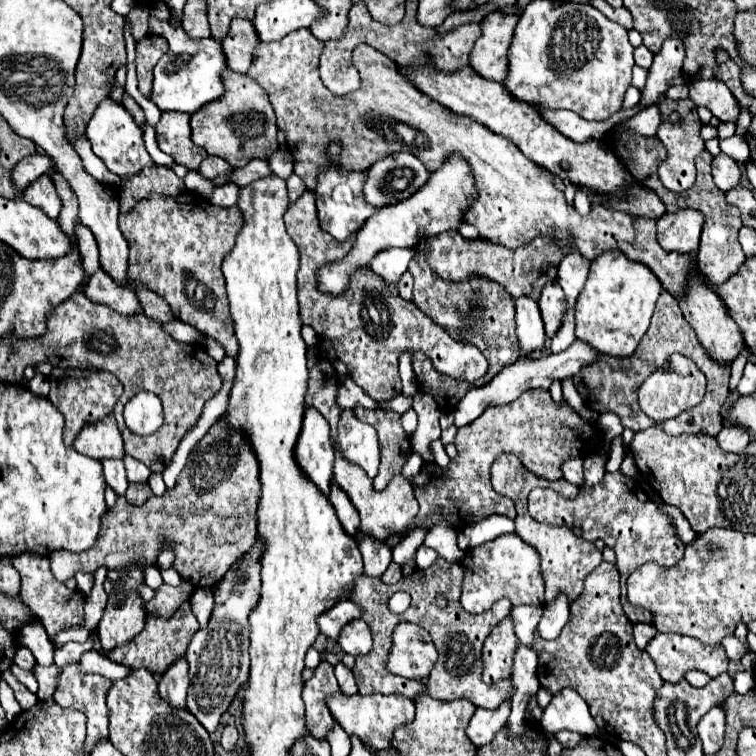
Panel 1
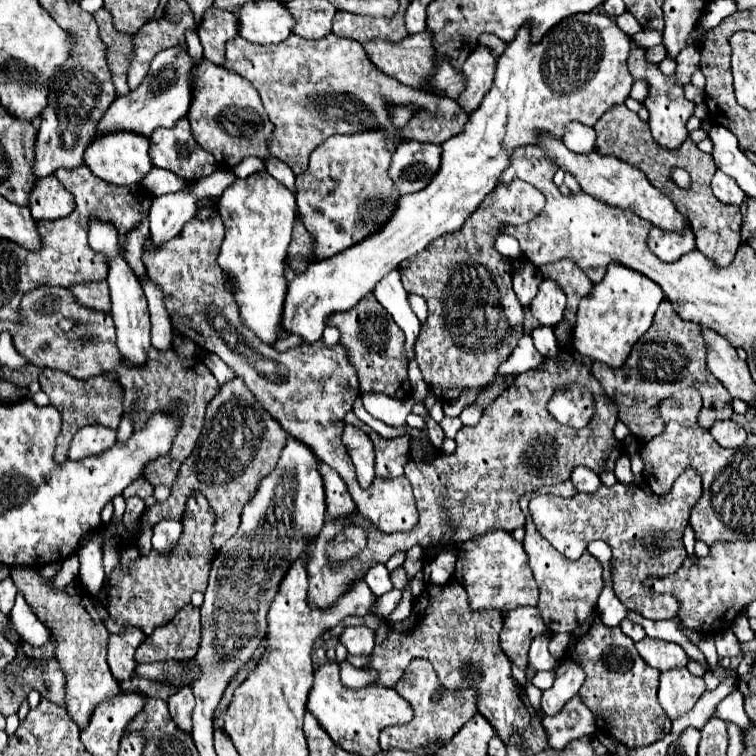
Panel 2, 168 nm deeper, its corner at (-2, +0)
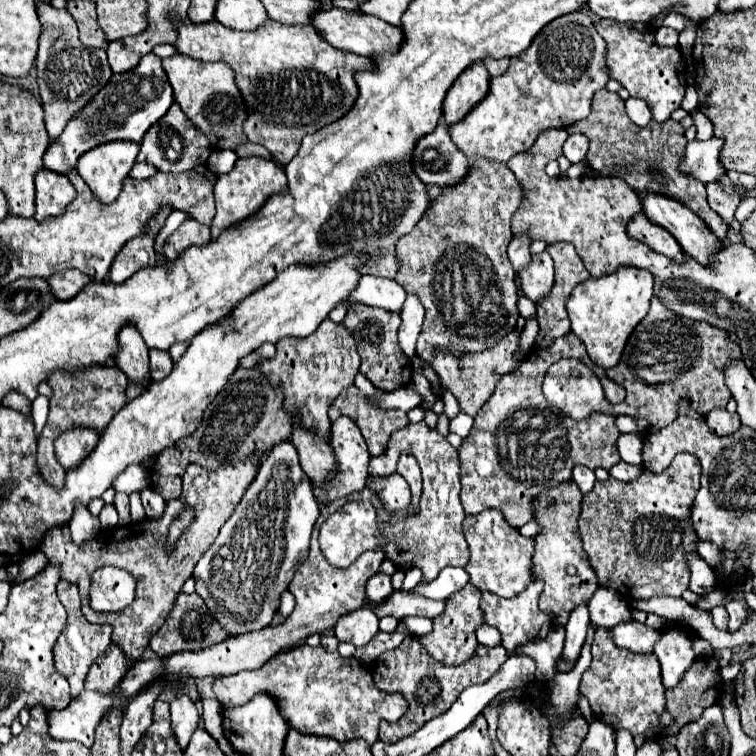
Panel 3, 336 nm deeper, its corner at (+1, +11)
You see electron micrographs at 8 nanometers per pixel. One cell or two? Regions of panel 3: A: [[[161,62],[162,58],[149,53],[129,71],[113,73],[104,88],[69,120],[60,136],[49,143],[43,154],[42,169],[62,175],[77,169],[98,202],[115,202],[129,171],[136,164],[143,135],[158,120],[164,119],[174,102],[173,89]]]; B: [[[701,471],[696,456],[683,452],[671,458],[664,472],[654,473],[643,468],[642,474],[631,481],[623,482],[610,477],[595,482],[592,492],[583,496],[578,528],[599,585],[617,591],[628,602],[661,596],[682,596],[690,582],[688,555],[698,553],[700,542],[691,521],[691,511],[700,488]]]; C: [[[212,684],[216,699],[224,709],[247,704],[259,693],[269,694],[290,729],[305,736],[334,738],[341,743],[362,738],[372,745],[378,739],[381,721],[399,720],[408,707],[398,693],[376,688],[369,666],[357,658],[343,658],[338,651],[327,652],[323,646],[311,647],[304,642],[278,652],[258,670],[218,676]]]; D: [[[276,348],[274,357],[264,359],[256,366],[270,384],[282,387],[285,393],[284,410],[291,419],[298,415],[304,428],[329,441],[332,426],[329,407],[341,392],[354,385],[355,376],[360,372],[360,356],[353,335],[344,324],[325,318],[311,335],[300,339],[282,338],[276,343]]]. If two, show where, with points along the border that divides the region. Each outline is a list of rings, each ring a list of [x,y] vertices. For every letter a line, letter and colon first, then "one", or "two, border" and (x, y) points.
A: two, border (139, 143), (127, 140), (103, 143), (83, 154), (77, 160), (76, 168)
B: one
C: one
D: one

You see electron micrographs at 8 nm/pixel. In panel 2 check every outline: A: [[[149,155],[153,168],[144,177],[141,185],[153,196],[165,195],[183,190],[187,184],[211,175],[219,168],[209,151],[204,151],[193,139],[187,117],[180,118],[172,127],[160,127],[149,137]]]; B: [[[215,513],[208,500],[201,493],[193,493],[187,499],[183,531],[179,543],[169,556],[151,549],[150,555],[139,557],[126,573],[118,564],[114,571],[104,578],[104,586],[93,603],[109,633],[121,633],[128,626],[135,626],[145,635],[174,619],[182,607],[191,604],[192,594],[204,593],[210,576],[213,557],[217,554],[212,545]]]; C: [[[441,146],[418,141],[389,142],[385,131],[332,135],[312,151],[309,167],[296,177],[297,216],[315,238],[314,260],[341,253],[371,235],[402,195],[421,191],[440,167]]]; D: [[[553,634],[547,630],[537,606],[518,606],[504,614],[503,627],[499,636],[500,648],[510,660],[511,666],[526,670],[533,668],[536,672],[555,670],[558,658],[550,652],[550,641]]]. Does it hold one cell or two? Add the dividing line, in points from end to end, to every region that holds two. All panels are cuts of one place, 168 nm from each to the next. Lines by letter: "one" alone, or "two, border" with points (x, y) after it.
A: two, border (153, 168), (161, 167), (167, 169), (188, 182)
B: one
C: two, border (399, 142), (391, 154), (387, 173), (392, 181), (393, 188), (401, 195)
D: two, border (547, 630), (536, 634), (532, 638), (527, 655), (527, 665), (529, 667)

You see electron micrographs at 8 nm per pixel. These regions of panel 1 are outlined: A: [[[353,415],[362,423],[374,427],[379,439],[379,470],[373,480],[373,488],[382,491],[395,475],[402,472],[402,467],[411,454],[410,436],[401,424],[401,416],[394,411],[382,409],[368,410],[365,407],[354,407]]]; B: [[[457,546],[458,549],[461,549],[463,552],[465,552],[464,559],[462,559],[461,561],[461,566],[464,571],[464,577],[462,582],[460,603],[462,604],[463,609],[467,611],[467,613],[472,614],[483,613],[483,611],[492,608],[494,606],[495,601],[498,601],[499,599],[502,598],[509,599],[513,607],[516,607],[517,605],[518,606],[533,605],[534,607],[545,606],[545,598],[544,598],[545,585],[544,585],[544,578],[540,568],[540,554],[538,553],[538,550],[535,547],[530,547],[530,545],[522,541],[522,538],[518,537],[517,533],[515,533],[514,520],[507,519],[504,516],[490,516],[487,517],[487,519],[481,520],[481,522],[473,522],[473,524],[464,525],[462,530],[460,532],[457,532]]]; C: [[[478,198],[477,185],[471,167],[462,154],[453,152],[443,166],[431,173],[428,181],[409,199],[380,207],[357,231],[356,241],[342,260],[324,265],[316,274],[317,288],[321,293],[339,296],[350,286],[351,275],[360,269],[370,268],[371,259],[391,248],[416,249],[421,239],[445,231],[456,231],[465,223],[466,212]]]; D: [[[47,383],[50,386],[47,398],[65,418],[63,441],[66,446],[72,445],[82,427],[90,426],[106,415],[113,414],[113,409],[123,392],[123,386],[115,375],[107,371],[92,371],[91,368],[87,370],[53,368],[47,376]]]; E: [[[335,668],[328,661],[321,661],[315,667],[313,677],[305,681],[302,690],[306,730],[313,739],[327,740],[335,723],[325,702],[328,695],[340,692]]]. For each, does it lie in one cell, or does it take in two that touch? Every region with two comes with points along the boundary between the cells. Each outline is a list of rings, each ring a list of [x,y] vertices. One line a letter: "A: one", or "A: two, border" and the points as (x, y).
A: one
B: two, border (514, 533), (499, 534), (473, 546), (465, 552)
C: one
D: one
E: one

